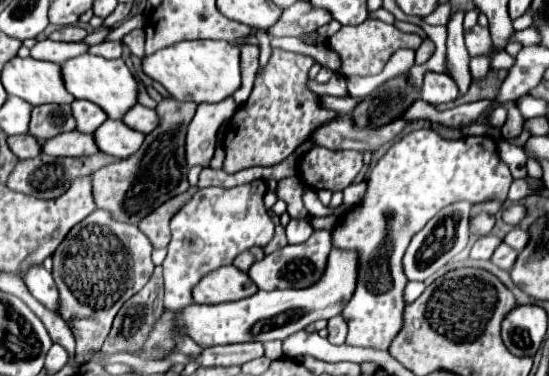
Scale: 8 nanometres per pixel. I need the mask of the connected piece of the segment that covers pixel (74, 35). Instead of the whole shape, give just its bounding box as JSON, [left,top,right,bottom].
[50,25,88,41]

